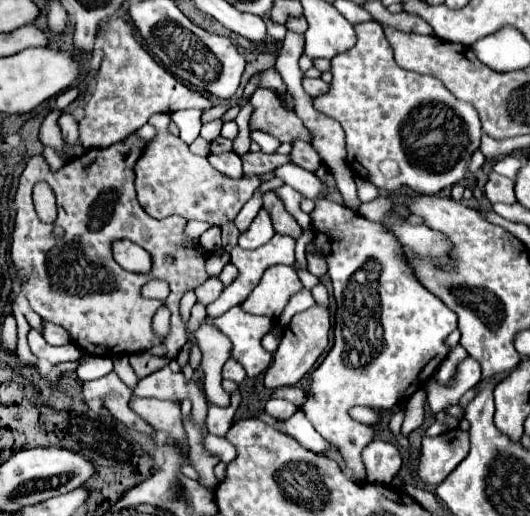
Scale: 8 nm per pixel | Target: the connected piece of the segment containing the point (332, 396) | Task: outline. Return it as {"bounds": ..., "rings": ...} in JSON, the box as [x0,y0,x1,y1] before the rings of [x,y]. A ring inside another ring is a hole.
{"bounds":[303,201,457,481],"rings":[[[315,201],[315,209],[311,211],[311,223],[313,223],[313,235],[315,235],[315,237],[313,237],[315,253],[319,253],[319,255],[327,261],[329,277],[331,277],[331,281],[333,281],[333,291],[335,291],[335,301],[337,301],[335,319],[337,319],[337,321],[343,321],[343,323],[341,323],[343,327],[339,329],[339,333],[335,331],[333,349],[327,353],[327,357],[323,359],[323,363],[311,373],[311,385],[309,385],[309,391],[307,391],[307,401],[305,401],[305,405],[303,405],[303,411],[305,411],[305,415],[309,417],[309,421],[313,423],[313,427],[317,429],[317,433],[319,433],[329,445],[333,445],[333,447],[339,449],[339,453],[343,455],[343,459],[345,459],[345,463],[347,463],[349,473],[351,473],[353,477],[365,481],[367,471],[365,471],[365,465],[363,465],[363,461],[361,461],[361,451],[363,451],[363,447],[365,447],[367,443],[373,441],[375,429],[357,423],[357,421],[349,415],[349,409],[355,407],[355,405],[361,405],[361,407],[377,407],[377,409],[393,409],[395,403],[399,403],[399,399],[409,399],[417,389],[421,389],[421,387],[425,385],[425,381],[427,381],[431,375],[435,375],[435,371],[437,371],[437,367],[443,363],[443,359],[449,355],[449,347],[447,347],[445,339],[449,337],[451,331],[455,331],[457,317],[455,317],[455,313],[453,313],[441,299],[437,299],[431,291],[427,291],[427,289],[419,283],[419,279],[413,275],[413,269],[411,269],[409,263],[405,261],[405,251],[403,251],[401,243],[397,243],[397,239],[395,239],[389,231],[385,231],[379,223],[367,221],[367,219],[361,217],[357,211],[351,211],[349,207],[337,205],[337,203],[333,203],[333,201]]]}

